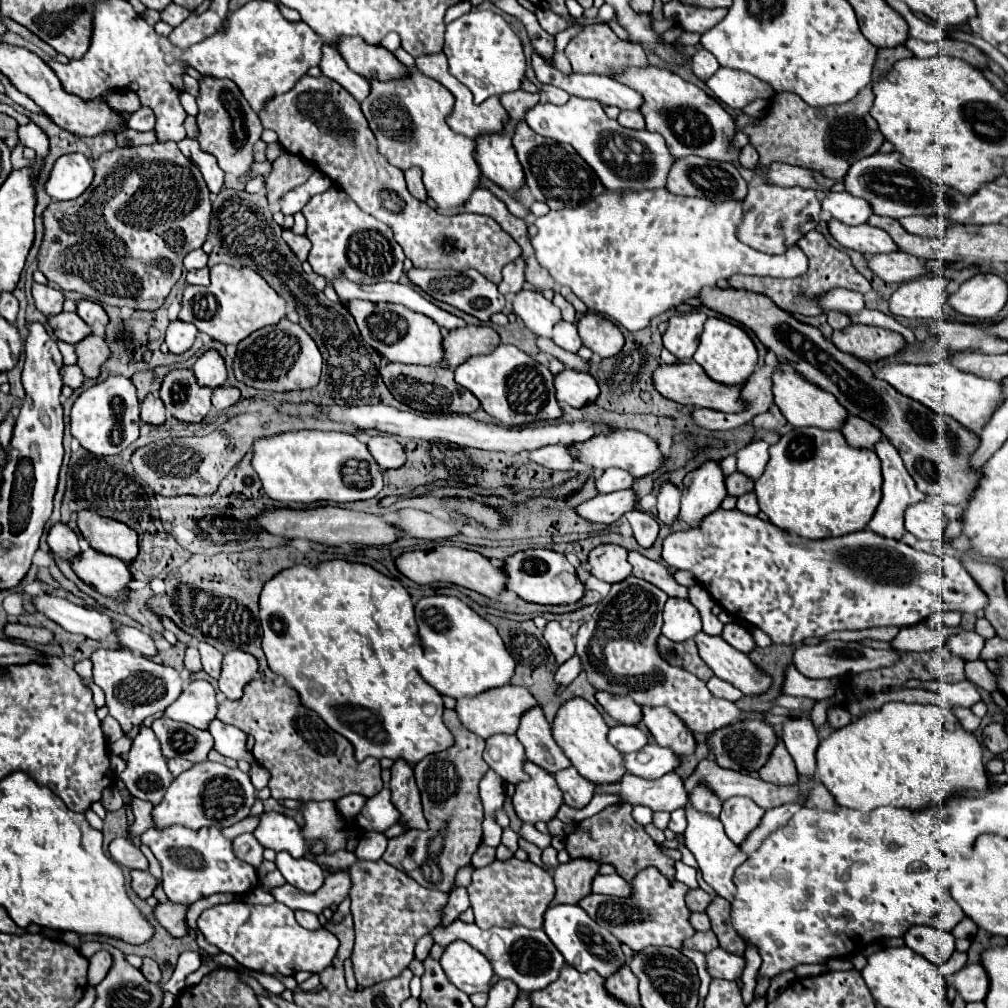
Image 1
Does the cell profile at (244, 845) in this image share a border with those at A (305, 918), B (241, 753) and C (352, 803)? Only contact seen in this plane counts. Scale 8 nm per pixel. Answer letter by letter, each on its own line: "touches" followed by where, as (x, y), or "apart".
A: apart
B: apart
C: apart

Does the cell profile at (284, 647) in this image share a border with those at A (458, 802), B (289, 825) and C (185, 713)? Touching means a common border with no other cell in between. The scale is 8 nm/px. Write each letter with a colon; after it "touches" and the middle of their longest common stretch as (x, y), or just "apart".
A: touches (445, 748)
B: apart
C: apart

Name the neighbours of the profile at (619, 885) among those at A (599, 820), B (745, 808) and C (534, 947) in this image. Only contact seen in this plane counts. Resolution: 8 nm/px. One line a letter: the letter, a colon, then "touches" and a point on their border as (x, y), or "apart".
A: touches (621, 877)
B: apart
C: apart

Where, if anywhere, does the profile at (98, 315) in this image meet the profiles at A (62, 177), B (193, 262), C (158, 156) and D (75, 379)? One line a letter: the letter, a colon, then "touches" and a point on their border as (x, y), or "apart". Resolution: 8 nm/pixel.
A: apart
B: apart
C: touches (93, 300)
D: apart

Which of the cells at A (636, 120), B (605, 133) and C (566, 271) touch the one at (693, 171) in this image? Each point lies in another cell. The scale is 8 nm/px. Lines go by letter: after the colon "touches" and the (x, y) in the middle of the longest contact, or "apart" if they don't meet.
A: apart
B: touches (669, 171)
C: touches (701, 197)

